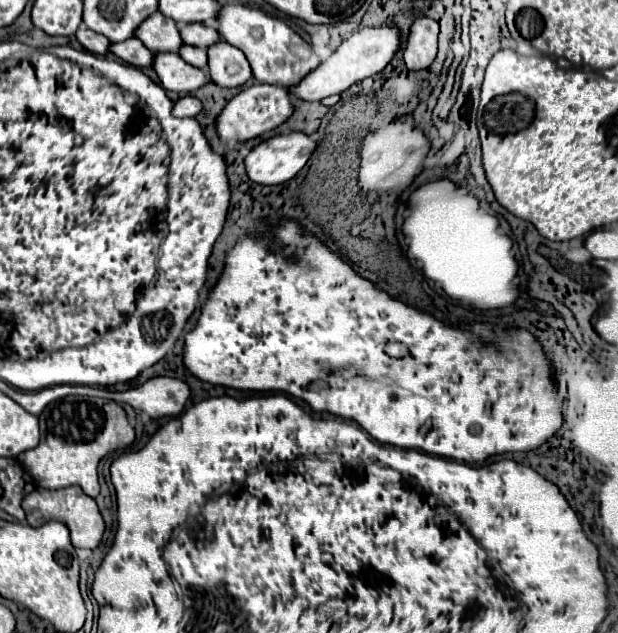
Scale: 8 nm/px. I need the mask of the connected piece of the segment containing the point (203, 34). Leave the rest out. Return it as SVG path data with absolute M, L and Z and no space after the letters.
M186 24L186 26L178 26L180 28L180 38L184 44L190 46L198 46L198 48L208 48L214 42L220 40L220 34L216 28L206 26L206 24Z

